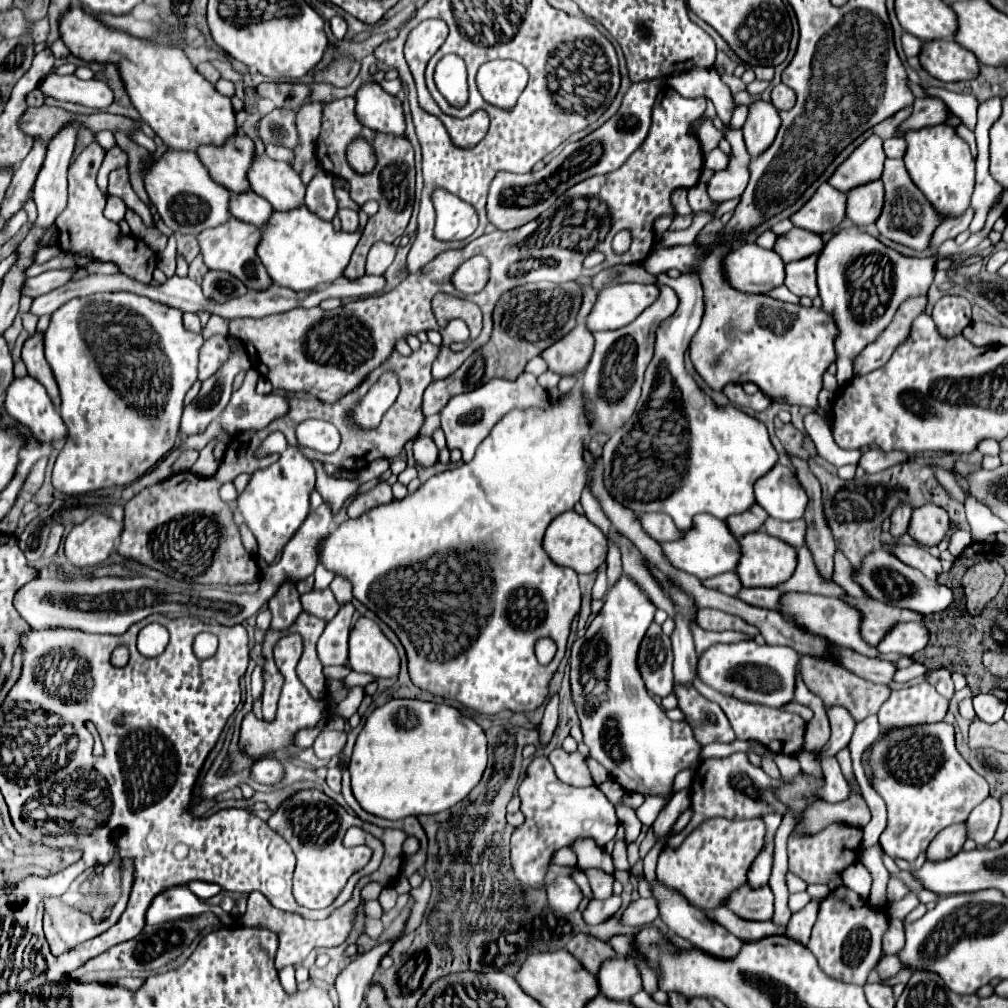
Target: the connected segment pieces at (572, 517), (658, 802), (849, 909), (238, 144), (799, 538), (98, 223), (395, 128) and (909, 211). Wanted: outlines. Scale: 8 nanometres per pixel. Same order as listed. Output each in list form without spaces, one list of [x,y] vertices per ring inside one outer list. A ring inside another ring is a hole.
[[[568,510],[564,514],[560,514],[546,530],[544,536],[544,550],[548,552],[548,556],[562,566],[568,566],[572,570],[576,570],[578,574],[592,574],[598,570],[600,564],[606,562],[606,552],[608,552],[608,540],[604,536],[604,532],[592,524],[586,516]]]
[[[658,796],[646,798],[646,800],[644,800],[644,804],[636,810],[636,816],[638,816],[638,820],[640,820],[642,824],[652,826],[652,824],[654,824],[654,820],[658,818],[658,814],[660,814],[662,806],[664,806],[664,800],[662,800],[662,798],[658,798]]]
[[[838,886],[820,902],[808,948],[826,976],[862,986],[882,958],[882,936],[886,934],[888,924],[890,918],[886,916],[886,908],[874,908],[870,900],[862,898],[848,886]]]
[[[234,136],[224,146],[200,146],[196,150],[202,164],[208,168],[210,176],[228,188],[232,194],[242,194],[250,190],[250,182],[246,180],[246,172],[256,158],[254,142],[248,136]]]
[[[768,518],[764,524],[764,530],[770,536],[776,536],[784,542],[788,542],[790,546],[804,546],[804,538],[806,538],[806,520],[794,520],[794,522],[782,522],[782,520],[774,520]]]
[[[92,142],[72,164],[68,170],[68,206],[64,208],[64,212],[58,216],[56,226],[60,232],[60,240],[58,246],[66,246],[62,248],[64,252],[70,254],[80,254],[80,252],[92,252],[96,260],[102,262],[116,262],[120,266],[120,272],[150,284],[152,282],[152,272],[156,270],[158,264],[158,256],[154,250],[148,248],[148,244],[144,240],[138,240],[132,234],[122,234],[118,222],[112,222],[108,218],[102,216],[104,206],[106,206],[106,194],[102,194],[102,190],[96,184],[96,174],[102,166],[106,150],[98,144]]]
[[[368,82],[356,92],[356,114],[358,120],[376,130],[386,132],[394,136],[404,136],[406,132],[406,120],[404,120],[404,108],[402,102],[384,92],[380,84]]]
[[[888,158],[886,164],[884,164],[882,182],[884,182],[884,188],[886,188],[886,200],[884,200],[882,216],[876,222],[880,234],[884,238],[890,238],[890,240],[894,240],[898,244],[904,244],[908,248],[926,250],[928,248],[926,244],[930,242],[930,236],[932,236],[934,228],[940,224],[940,218],[936,216],[930,202],[924,198],[924,194],[910,180],[910,176],[904,168],[904,160],[890,160]]]

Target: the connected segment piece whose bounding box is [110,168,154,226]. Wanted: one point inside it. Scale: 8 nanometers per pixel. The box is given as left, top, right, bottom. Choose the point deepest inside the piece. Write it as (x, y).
(120, 186)

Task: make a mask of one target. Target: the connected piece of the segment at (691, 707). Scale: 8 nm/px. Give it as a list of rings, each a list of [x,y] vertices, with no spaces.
[[[676,686],[674,694],[678,696],[678,708],[686,714],[700,744],[734,740],[734,730],[718,704],[706,700],[692,686]]]

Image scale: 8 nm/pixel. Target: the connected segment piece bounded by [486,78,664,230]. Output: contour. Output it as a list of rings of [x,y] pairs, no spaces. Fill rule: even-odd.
[[[644,80],[630,86],[626,92],[620,110],[616,116],[612,116],[606,124],[602,124],[598,130],[588,134],[586,138],[578,142],[570,142],[564,146],[564,150],[554,156],[542,170],[528,172],[528,174],[512,174],[512,172],[498,172],[494,180],[490,182],[488,192],[488,218],[498,230],[510,230],[518,228],[534,218],[538,218],[542,212],[546,212],[556,198],[560,198],[568,188],[574,184],[596,176],[596,174],[610,174],[618,170],[628,156],[632,156],[634,150],[644,142],[650,130],[650,118],[652,118],[652,106],[656,100],[656,94],[664,86],[664,80]]]

